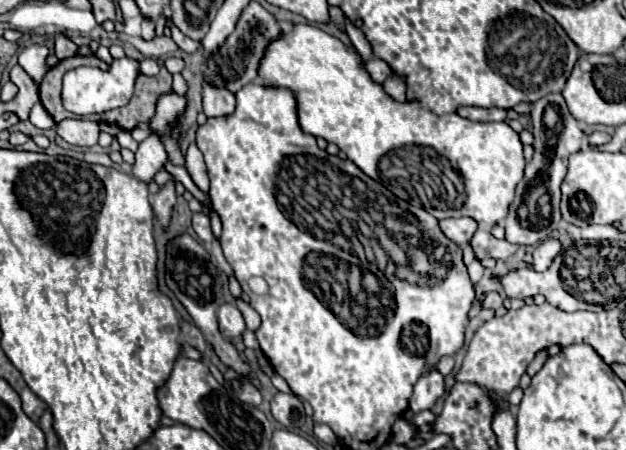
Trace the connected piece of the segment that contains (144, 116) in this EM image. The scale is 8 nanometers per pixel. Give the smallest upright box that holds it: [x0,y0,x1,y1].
[86,66,172,130]

